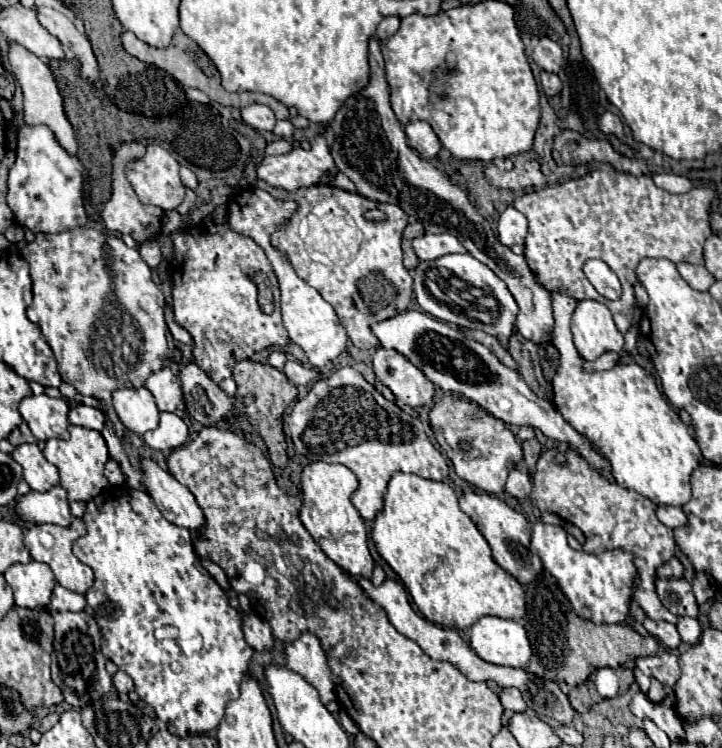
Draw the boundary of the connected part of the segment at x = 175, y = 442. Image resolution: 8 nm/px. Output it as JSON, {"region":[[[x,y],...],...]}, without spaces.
{"region":[[[172,412],[160,414],[160,424],[156,430],[148,430],[144,434],[144,442],[154,450],[174,450],[186,444],[188,440],[188,426],[184,420]]]}

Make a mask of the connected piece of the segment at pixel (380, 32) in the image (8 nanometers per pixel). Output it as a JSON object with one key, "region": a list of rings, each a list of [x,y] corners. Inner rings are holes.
{"region":[[[388,16],[388,18],[384,18],[384,20],[378,24],[378,30],[376,30],[376,38],[378,38],[378,42],[384,44],[390,36],[396,34],[398,26],[400,26],[400,18],[396,18],[396,16]]]}

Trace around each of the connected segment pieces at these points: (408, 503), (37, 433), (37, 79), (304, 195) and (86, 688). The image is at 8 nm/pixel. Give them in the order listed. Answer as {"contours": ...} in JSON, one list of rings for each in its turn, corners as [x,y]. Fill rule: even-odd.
{"contours":[[[[396,472],[388,482],[384,510],[374,520],[372,540],[430,622],[466,630],[482,616],[520,620],[526,612],[522,586],[494,562],[486,538],[460,508],[448,482]]],[[[46,394],[28,396],[20,404],[20,414],[38,442],[46,442],[50,438],[66,440],[66,436],[70,436],[68,410],[70,406],[64,398],[50,398]]],[[[8,42],[8,60],[10,60],[10,66],[12,66],[12,72],[16,76],[16,80],[20,82],[22,86],[22,92],[24,92],[24,102],[22,102],[22,108],[24,108],[24,122],[34,126],[34,124],[46,124],[58,144],[62,144],[62,148],[66,148],[66,152],[70,152],[72,156],[76,156],[78,152],[78,142],[76,142],[76,136],[74,136],[74,130],[72,130],[72,124],[68,122],[66,114],[64,114],[64,106],[62,106],[62,96],[60,96],[60,90],[56,86],[56,80],[54,80],[54,74],[50,72],[48,64],[44,64],[38,56],[34,56],[32,52],[26,52],[26,48],[22,48],[20,44],[14,44],[14,42]]],[[[258,180],[258,188],[270,192],[278,200],[294,200],[298,208],[292,212],[292,216],[286,220],[286,224],[280,224],[272,232],[272,244],[278,248],[284,258],[290,262],[290,266],[296,270],[300,278],[304,278],[310,286],[314,286],[320,296],[330,302],[342,322],[342,326],[348,332],[348,338],[354,342],[360,350],[372,350],[378,346],[376,336],[370,332],[370,324],[386,320],[396,316],[398,312],[404,312],[412,300],[412,278],[408,270],[402,264],[402,248],[400,238],[408,224],[406,212],[396,204],[380,204],[372,202],[360,194],[352,194],[346,190],[340,190],[336,186],[310,186],[310,188],[298,188],[296,192],[286,192],[268,186],[266,182]],[[368,210],[380,210],[386,214],[386,220],[372,222],[366,220]]],[[[54,612],[54,656],[52,680],[64,690],[64,700],[82,708],[88,702],[100,700],[112,690],[112,676],[106,672],[106,658],[100,652],[100,628],[88,612]]]]}

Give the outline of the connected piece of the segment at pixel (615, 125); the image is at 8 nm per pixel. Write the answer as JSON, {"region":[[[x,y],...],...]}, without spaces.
{"region":[[[612,112],[600,114],[598,126],[600,126],[600,130],[602,130],[604,134],[614,134],[614,136],[618,136],[620,140],[624,138],[624,126],[622,126],[622,120],[620,120],[616,114],[612,114]]]}

